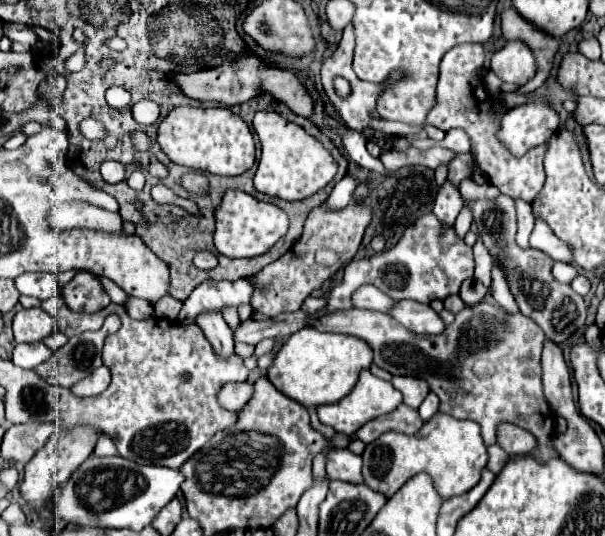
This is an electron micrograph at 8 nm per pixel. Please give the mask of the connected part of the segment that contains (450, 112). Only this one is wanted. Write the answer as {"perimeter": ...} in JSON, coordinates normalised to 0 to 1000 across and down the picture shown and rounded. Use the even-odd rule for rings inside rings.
{"perimeter":[[[755,84],[734,103],[727,118],[727,138],[722,159],[722,192],[709,207],[706,226],[729,244],[742,244],[749,237],[759,237],[772,244],[779,256],[779,274],[785,282],[785,297],[798,323],[808,330],[808,338],[835,364],[868,375],[881,375],[884,364],[894,356],[901,341],[901,319],[898,319],[898,289],[901,289],[901,271],[898,274],[881,274],[871,289],[861,297],[851,297],[841,289],[841,282],[831,282],[831,271],[818,259],[818,244],[812,244],[812,229],[818,229],[818,241],[825,241],[825,222],[812,218],[812,185],[802,174],[802,162],[795,147],[788,147],[788,129],[798,125],[802,99],[795,84]]]}

